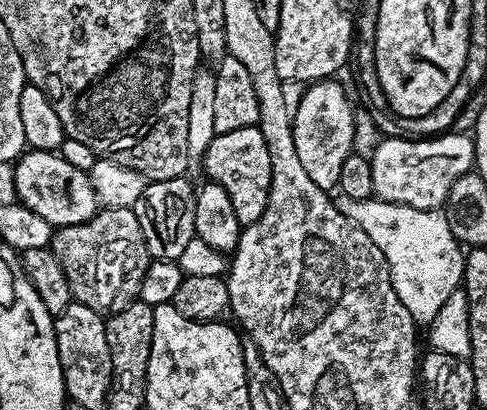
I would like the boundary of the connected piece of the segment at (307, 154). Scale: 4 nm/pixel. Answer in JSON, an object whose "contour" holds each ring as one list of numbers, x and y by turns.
{"contour":[[336,79,319,80,305,88,298,103,298,111,292,115,294,147,298,151,298,160,302,162,306,175,318,183,325,191,335,190,338,175,342,175,342,163,353,152,352,140,357,114,354,106,348,102,344,89]]}

